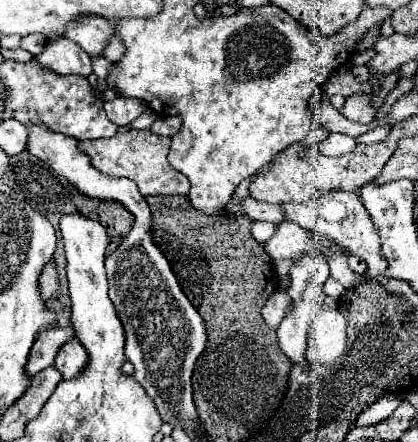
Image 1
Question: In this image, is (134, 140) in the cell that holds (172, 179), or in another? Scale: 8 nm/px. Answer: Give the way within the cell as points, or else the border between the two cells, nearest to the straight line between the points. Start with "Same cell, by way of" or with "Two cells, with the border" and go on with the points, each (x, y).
Same cell, by way of (150, 164)

